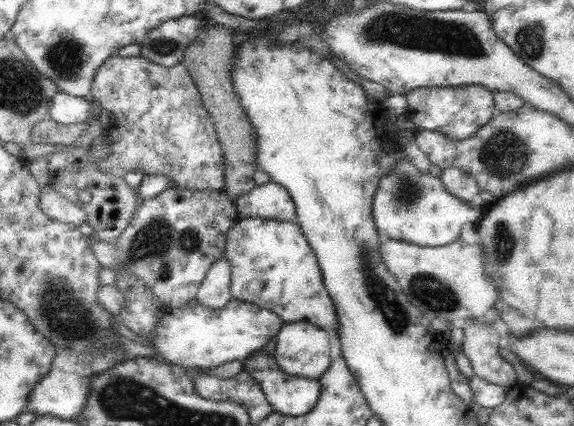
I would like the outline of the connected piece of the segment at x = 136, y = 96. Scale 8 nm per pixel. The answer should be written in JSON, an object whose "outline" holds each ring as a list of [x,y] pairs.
{"outline":[[[142,56],[108,57],[100,66],[88,96],[98,109],[110,111],[110,127],[106,129],[110,148],[104,160],[92,160],[104,173],[124,178],[131,170],[146,175],[164,175],[174,187],[191,191],[221,190],[224,186],[224,151],[216,136],[212,117],[204,108],[188,70],[180,62],[174,66],[160,66]]]}

